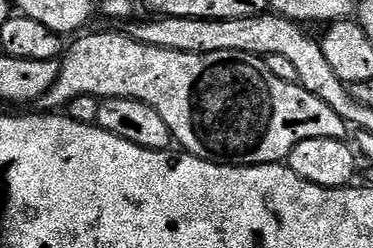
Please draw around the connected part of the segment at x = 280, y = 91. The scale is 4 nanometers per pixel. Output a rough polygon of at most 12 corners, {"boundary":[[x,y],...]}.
{"boundary":[[74,38],[40,106],[134,99],[186,155],[288,160],[338,138],[318,96],[231,52]]}

